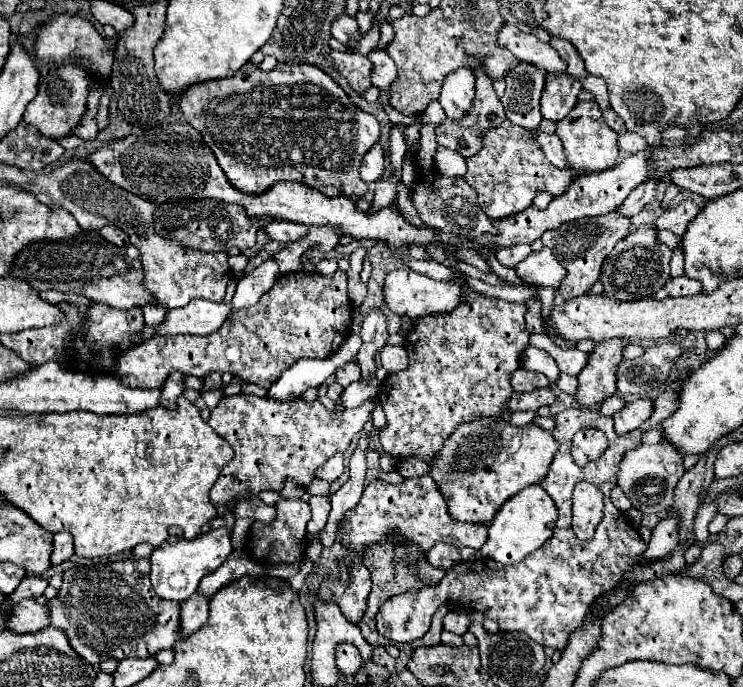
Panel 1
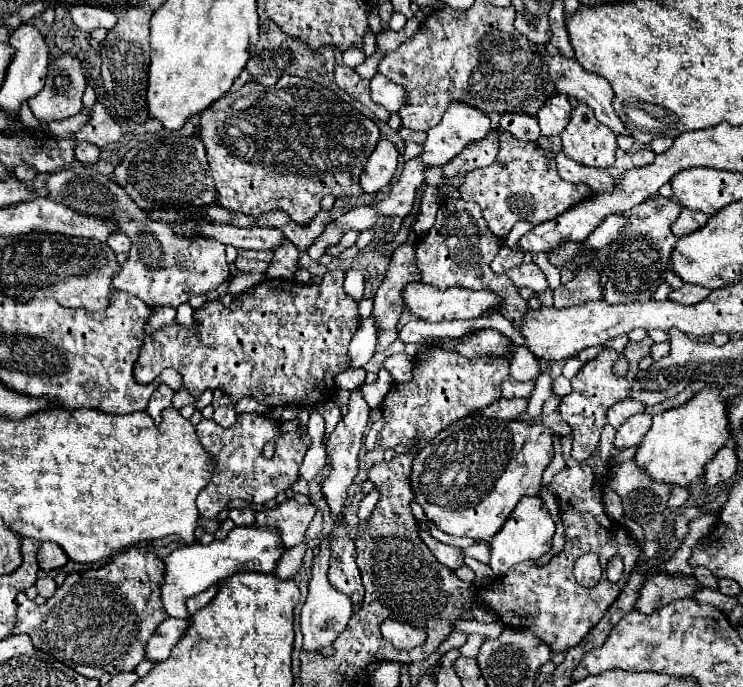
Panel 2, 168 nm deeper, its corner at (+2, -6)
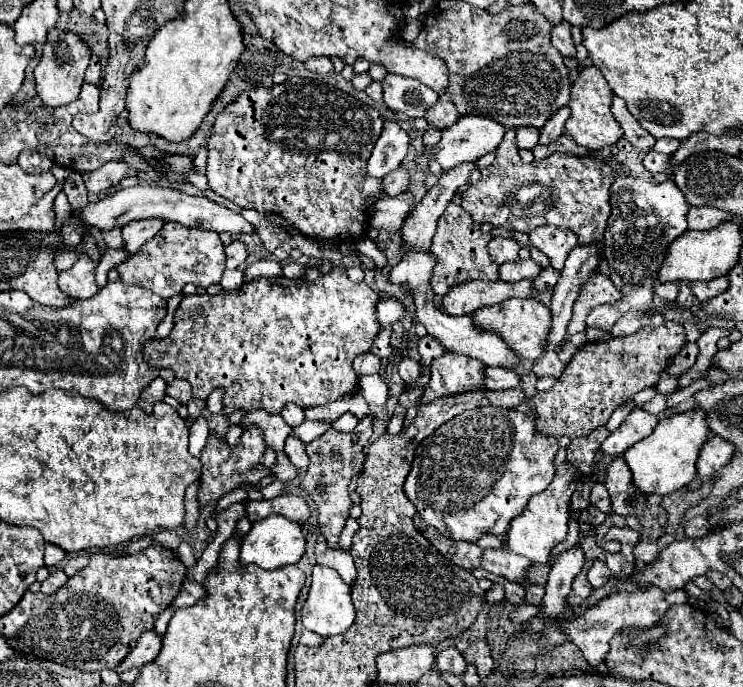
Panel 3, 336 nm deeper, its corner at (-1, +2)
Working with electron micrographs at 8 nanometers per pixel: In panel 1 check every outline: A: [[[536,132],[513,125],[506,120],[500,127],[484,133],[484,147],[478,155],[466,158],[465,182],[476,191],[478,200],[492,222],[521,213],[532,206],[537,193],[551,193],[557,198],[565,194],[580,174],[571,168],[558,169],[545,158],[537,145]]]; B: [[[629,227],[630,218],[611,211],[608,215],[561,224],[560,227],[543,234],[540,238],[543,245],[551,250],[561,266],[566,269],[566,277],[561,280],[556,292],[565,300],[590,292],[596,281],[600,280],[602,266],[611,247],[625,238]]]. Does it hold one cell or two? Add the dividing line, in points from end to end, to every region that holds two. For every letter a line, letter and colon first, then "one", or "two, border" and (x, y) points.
A: one
B: one

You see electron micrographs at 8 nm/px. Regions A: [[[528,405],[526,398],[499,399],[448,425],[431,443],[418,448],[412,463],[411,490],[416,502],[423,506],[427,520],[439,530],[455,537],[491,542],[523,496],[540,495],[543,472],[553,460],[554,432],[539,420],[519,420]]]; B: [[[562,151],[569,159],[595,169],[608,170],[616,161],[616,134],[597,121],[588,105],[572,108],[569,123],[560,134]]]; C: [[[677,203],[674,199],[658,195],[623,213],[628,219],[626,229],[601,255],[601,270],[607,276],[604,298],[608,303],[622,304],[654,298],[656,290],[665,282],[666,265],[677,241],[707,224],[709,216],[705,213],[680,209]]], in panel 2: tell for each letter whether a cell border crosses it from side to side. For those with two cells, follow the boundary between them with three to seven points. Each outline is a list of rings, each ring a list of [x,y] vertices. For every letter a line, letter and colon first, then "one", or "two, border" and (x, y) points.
A: two, border (479, 412), (500, 419), (518, 420)
B: one
C: two, border (682, 209), (670, 225), (670, 231), (677, 240)

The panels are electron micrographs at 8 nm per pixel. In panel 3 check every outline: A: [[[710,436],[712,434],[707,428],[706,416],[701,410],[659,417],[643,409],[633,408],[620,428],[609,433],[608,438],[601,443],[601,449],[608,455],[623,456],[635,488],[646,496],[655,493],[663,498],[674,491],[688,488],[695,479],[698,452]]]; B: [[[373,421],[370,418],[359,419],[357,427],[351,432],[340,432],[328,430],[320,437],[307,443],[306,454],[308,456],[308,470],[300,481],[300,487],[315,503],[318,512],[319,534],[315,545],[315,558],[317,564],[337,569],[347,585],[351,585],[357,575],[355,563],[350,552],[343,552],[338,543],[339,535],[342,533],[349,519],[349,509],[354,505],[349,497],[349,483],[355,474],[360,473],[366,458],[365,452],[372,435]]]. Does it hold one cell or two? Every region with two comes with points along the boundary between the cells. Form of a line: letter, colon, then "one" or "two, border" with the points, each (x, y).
A: two, border (660, 417), (651, 432), (632, 444), (623, 455)
B: two, border (320, 534), (330, 547), (340, 550)

